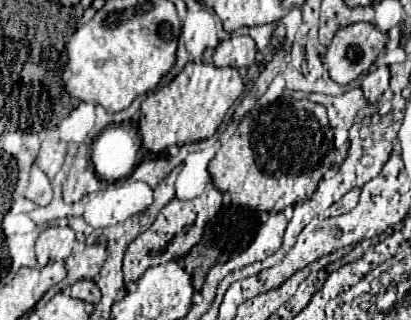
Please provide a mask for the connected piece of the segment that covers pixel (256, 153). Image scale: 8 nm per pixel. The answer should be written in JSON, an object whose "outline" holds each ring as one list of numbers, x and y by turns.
{"outline":[[285,94,269,106,255,106,237,124,233,134,223,140,215,158,209,162,209,174,213,176,215,188,231,194,233,204,249,206,259,212,277,214,287,206,309,200,317,188,317,182,333,164,335,164,335,144,325,106,315,104,307,98,297,100,291,94]]}

